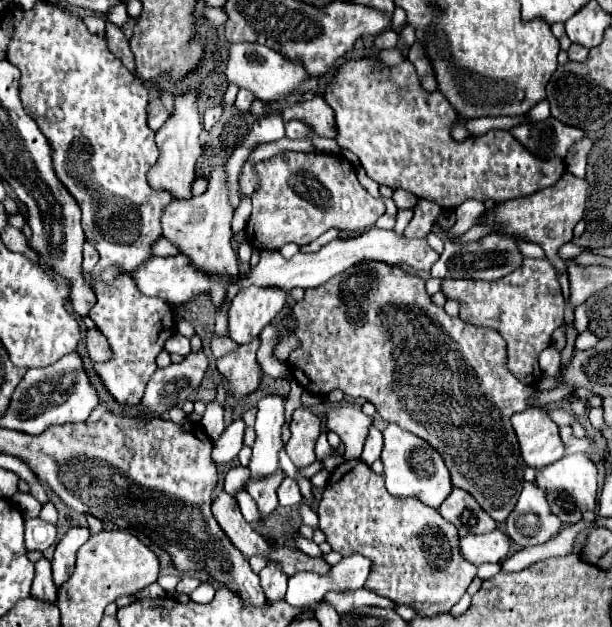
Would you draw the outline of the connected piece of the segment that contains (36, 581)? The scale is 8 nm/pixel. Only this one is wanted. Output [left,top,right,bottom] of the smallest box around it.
[31,558,57,602]

